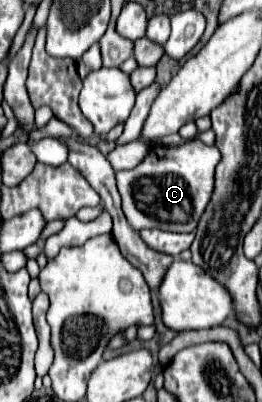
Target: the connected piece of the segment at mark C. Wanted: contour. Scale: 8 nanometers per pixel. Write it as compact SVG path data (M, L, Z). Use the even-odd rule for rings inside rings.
M189 140L175 148L153 146L143 162L115 174L123 198L123 212L135 230L159 228L167 232L193 232L213 192L213 174L219 164L219 150L201 140Z

